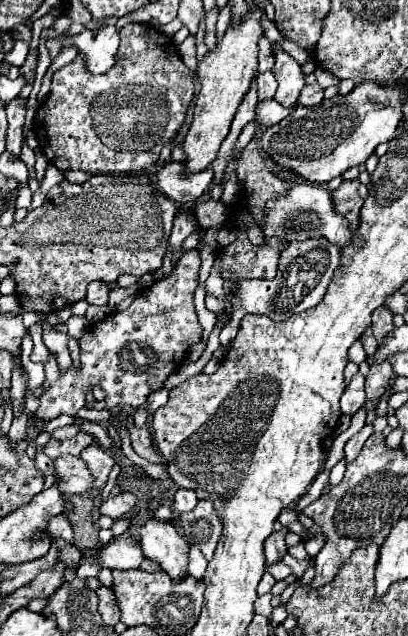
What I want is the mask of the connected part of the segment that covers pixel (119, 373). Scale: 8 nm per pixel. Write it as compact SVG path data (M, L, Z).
M186 250L172 274L154 282L152 288L144 288L126 310L108 314L104 320L90 324L86 334L78 340L80 370L70 366L66 372L60 372L56 354L50 354L44 362L46 380L42 384L44 394L38 398L40 408L36 410L36 418L50 420L58 414L76 416L94 386L104 390L106 408L126 404L136 408L144 406L148 394L162 388L170 374L168 370L174 370L174 366L184 360L184 352L200 340L200 322L194 310L194 286L198 286L200 270L196 264L200 264L200 254Z

